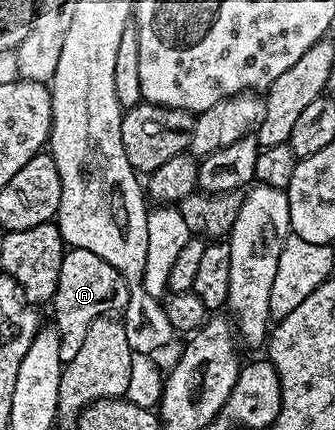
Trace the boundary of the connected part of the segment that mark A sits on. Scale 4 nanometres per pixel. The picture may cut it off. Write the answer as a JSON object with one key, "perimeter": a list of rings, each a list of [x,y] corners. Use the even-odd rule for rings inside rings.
{"perimeter":[[[70,248],[59,267],[59,283],[51,302],[53,321],[59,337],[59,355],[63,362],[75,359],[87,327],[95,319],[121,311],[127,303],[127,282],[110,263],[95,255],[92,251]],[[115,309],[115,310],[113,310]]]}

